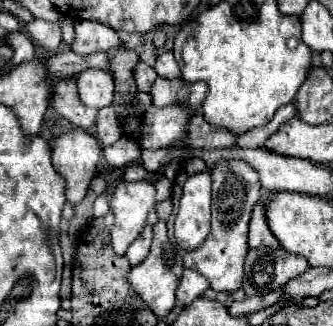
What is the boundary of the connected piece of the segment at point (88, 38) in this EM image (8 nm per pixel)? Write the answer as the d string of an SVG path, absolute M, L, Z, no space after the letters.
M78 20L74 30L76 30L76 38L74 38L72 50L82 56L88 56L94 52L108 52L110 48L124 46L120 36L114 30L110 30L108 26L100 26L98 22Z

